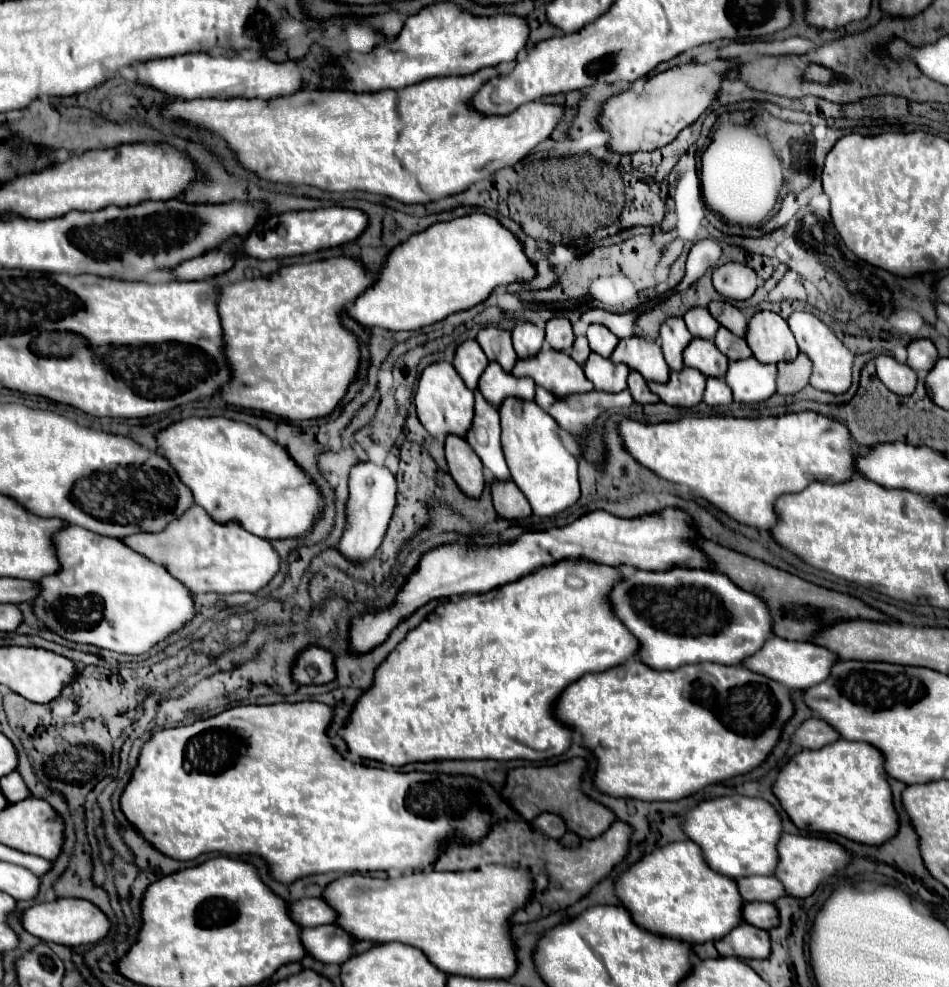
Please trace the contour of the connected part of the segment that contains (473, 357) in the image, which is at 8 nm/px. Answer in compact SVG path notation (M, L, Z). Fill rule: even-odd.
M467 339L463 341L457 351L455 351L455 359L453 359L453 367L457 369L457 373L461 375L461 379L465 381L465 385L469 389L477 389L477 381L481 377L481 373L487 367L487 357L483 353L483 349L479 347L479 343L475 339Z

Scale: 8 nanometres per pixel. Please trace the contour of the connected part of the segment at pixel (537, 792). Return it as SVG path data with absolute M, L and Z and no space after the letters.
M569 759L557 765L545 765L545 767L509 769L507 781L503 785L503 797L507 797L511 805L515 805L515 811L519 813L521 819L533 821L537 815L547 811L547 813L559 815L565 821L567 831L577 833L581 839L599 837L615 821L615 815L607 807L591 801L581 793L579 785L581 785L583 769L585 769L583 759Z

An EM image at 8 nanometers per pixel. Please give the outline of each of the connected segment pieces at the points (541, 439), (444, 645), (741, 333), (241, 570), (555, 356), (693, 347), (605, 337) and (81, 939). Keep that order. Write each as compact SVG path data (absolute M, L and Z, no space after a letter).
M507 397L507 401L499 407L499 415L501 445L511 471L511 481L515 481L527 497L533 513L539 517L551 517L575 505L579 499L577 461L557 437L555 419L539 409L535 401L519 401L517 397Z
M559 561L549 567L541 567L533 573L527 573L519 577L513 583L507 583L503 587L497 587L487 593L467 595L449 599L445 603L439 603L407 637L393 649L393 653L379 665L375 671L375 685L367 689L355 703L341 735L349 747L349 751L357 759L373 759L391 767L403 767L407 763L431 763L431 761L445 761L445 759L495 759L495 761L511 761L511 759L523 759L523 761L543 761L557 757L569 749L569 741L573 731L565 725L561 725L553 717L553 703L561 695L561 691L571 685L573 681L581 679L585 673L601 673L615 665L621 665L625 659L633 657L639 649L639 643L635 637L625 629L625 625L613 615L609 607L609 591L611 587L623 579L623 569L597 565L589 561Z
M711 301L709 311L711 311L711 315L713 315L723 327L727 327L731 333L735 333L737 337L745 337L747 319L745 319L745 315L743 315L735 305L731 305L731 303L727 303L727 301Z
M191 505L187 513L171 521L171 525L163 529L163 533L137 533L135 537L123 537L123 543L135 549L137 553L145 555L147 559L163 565L177 581L187 585L191 593L237 593L237 591L255 593L261 587L265 587L279 571L279 555L267 539L253 537L251 533L241 529L237 523L219 525L197 505Z
M541 349L531 359L519 359L513 367L513 375L531 377L537 385L557 397L593 391L593 385L587 381L581 365L575 363L565 351Z
M693 339L683 351L683 365L699 369L705 377L725 377L729 359L715 347L713 341Z
M589 325L587 339L589 339L591 351L599 353L601 357L611 357L613 349L619 343L619 339L605 325Z
M55 899L41 905L31 905L21 913L19 921L23 929L37 939L45 943L61 943L67 947L97 943L97 939L103 939L109 931L109 919L99 909L95 909L93 903L83 899Z

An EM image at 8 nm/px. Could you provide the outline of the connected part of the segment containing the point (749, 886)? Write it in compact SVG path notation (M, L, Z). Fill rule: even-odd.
M743 877L743 879L737 879L735 883L745 901L773 903L779 897L785 897L783 887L775 877L773 879L771 877Z

